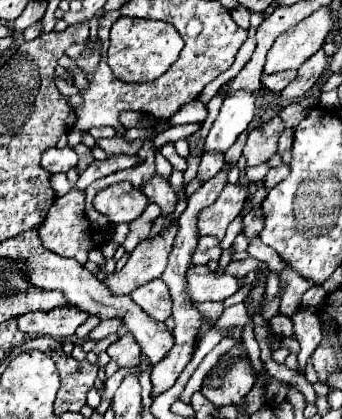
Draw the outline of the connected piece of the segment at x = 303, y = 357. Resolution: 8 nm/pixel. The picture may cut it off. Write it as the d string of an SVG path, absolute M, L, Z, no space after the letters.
M298 308L292 316L292 322L294 322L296 338L298 338L300 348L302 348L298 354L298 362L302 368L306 368L308 358L312 356L312 352L322 342L322 326L320 326L318 316L306 308Z

